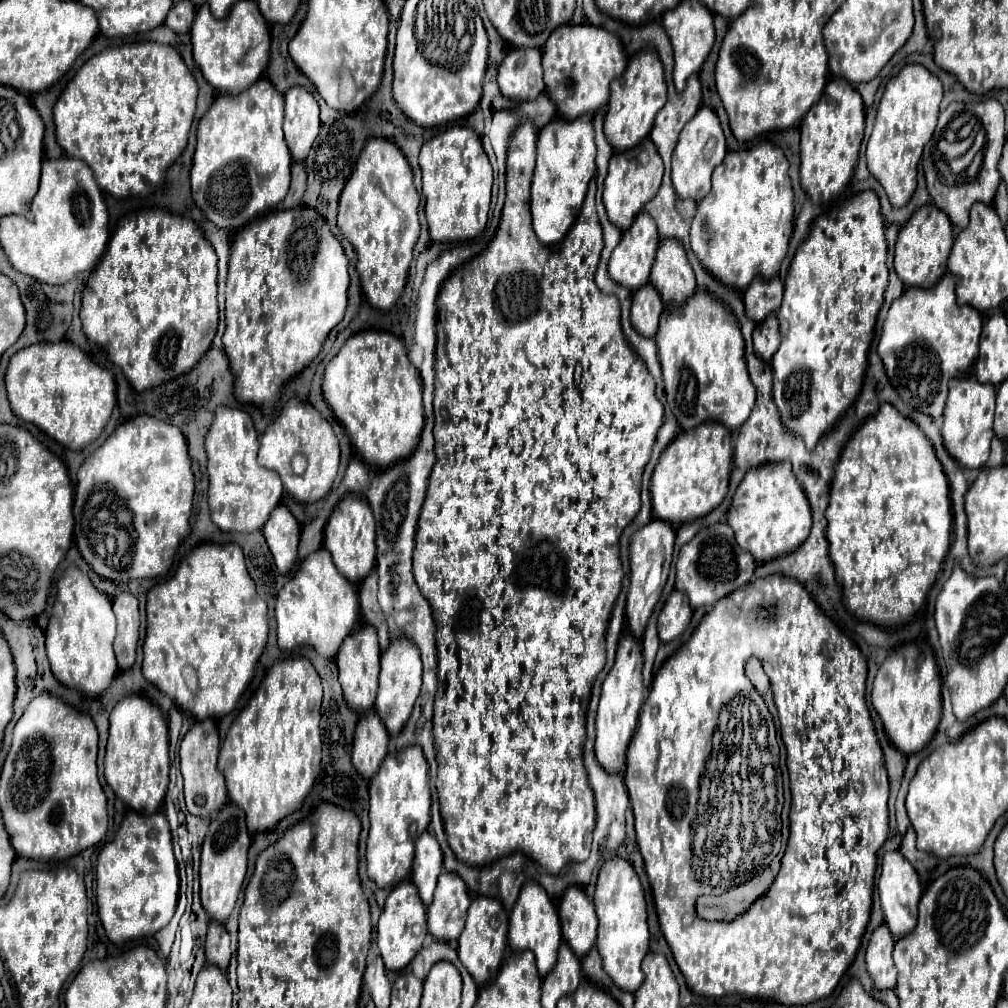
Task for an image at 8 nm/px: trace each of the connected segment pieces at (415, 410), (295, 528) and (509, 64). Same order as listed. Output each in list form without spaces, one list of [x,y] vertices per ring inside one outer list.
[[[374,329],[351,335],[325,369],[323,397],[369,467],[383,471],[415,451],[425,423],[421,377],[397,335]]]
[[[279,505],[263,527],[263,535],[281,573],[289,573],[297,561],[297,545],[301,527],[285,505]]]
[[[513,49],[507,53],[497,73],[499,89],[505,97],[515,101],[533,101],[545,91],[541,51],[539,49]]]

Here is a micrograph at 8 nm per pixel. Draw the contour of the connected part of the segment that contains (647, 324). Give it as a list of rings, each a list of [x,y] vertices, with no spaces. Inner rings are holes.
[[[647,285],[633,293],[633,307],[631,307],[631,323],[635,331],[647,335],[649,339],[655,337],[655,329],[659,329],[659,315],[663,313],[663,301],[655,287]]]

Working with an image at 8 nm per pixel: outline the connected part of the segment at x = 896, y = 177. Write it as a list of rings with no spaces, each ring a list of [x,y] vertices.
[[[905,65],[885,87],[877,107],[875,127],[867,143],[867,167],[871,175],[883,185],[893,207],[907,205],[917,187],[917,163],[923,155],[925,143],[933,135],[941,97],[941,81],[923,65]]]

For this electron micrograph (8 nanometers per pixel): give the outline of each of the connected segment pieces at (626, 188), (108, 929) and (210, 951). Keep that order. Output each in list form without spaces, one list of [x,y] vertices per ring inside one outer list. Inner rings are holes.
[[[645,139],[641,145],[625,153],[615,153],[611,157],[609,175],[605,179],[605,189],[603,189],[603,203],[611,223],[615,223],[621,231],[631,227],[635,215],[639,215],[639,211],[643,211],[651,195],[659,191],[661,177],[663,177],[663,161],[655,151],[655,145],[651,143],[651,139]]]
[[[131,813],[121,827],[119,839],[105,845],[97,859],[97,909],[107,937],[121,945],[155,935],[171,921],[177,907],[177,891],[179,875],[167,819],[163,813],[153,817]]]
[[[215,921],[209,923],[205,953],[207,953],[209,965],[215,965],[221,971],[227,971],[231,961],[231,947],[229,947],[229,933],[221,923],[215,923]]]

